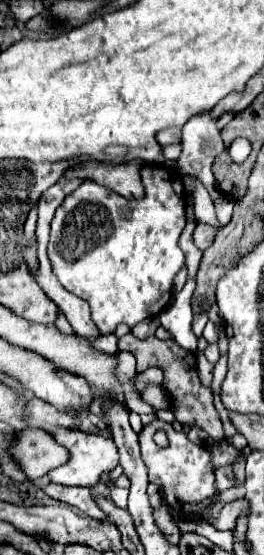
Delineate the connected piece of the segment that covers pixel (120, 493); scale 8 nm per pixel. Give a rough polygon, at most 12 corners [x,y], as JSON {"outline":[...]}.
{"outline":[[110,475],[102,477],[108,485],[112,501],[126,509],[128,489],[120,489],[112,483]]}

